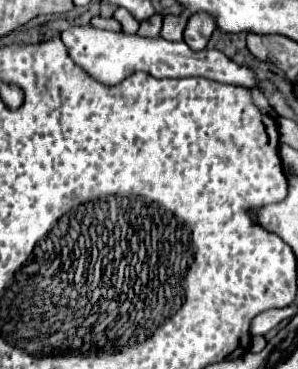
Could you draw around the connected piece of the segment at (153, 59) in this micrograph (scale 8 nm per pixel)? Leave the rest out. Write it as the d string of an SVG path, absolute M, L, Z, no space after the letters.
M75 26L61 34L69 56L79 68L83 68L93 80L103 86L117 86L135 72L147 72L155 78L185 78L201 76L223 84L235 84L243 88L255 88L257 80L247 66L239 66L229 60L221 50L199 50L193 52L185 42L169 42L163 38L141 38L131 34L117 34L107 30L97 30L93 26Z

